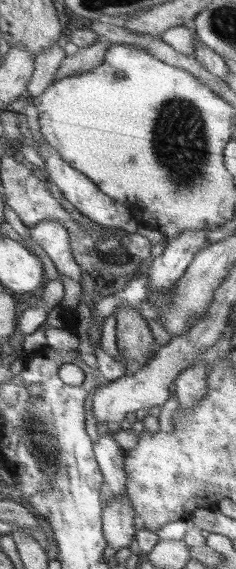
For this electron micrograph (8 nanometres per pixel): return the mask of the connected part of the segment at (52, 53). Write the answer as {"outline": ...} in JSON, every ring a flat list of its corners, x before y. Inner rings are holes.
{"outline":[[53,43,38,55,35,59,36,67,34,73,24,94,32,99,42,95,46,91,46,88,53,84,54,74,58,71,58,67,62,65,62,60,65,57,64,50,57,43]]}

